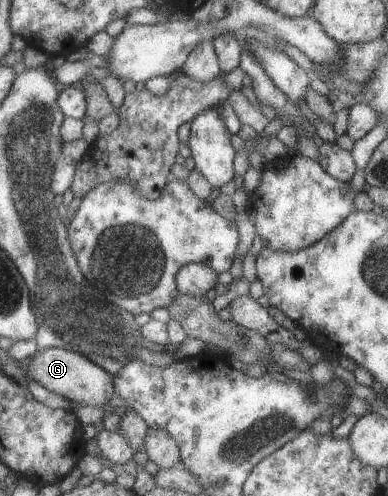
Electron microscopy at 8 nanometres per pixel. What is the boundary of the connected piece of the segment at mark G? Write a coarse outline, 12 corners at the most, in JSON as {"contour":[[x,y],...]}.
{"contour":[[59,347],[23,371],[79,407],[103,408],[114,374]]}

